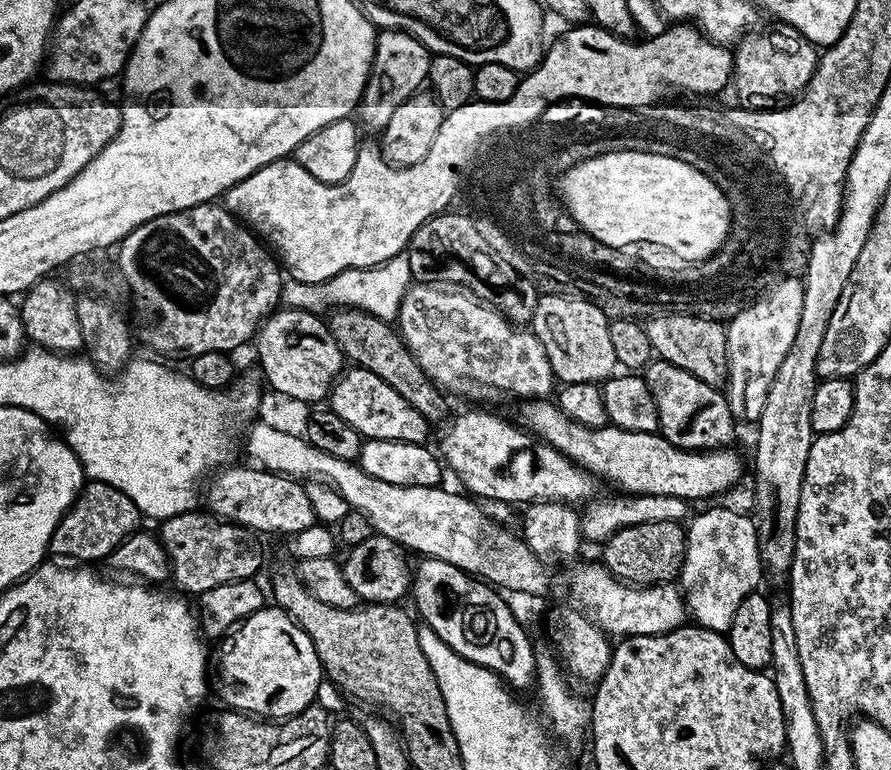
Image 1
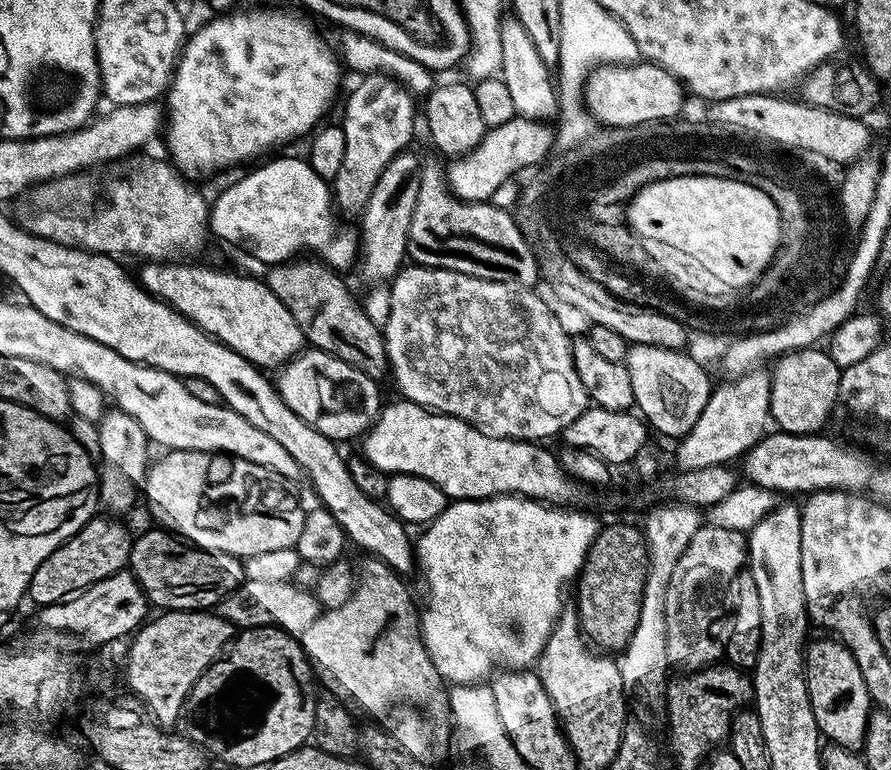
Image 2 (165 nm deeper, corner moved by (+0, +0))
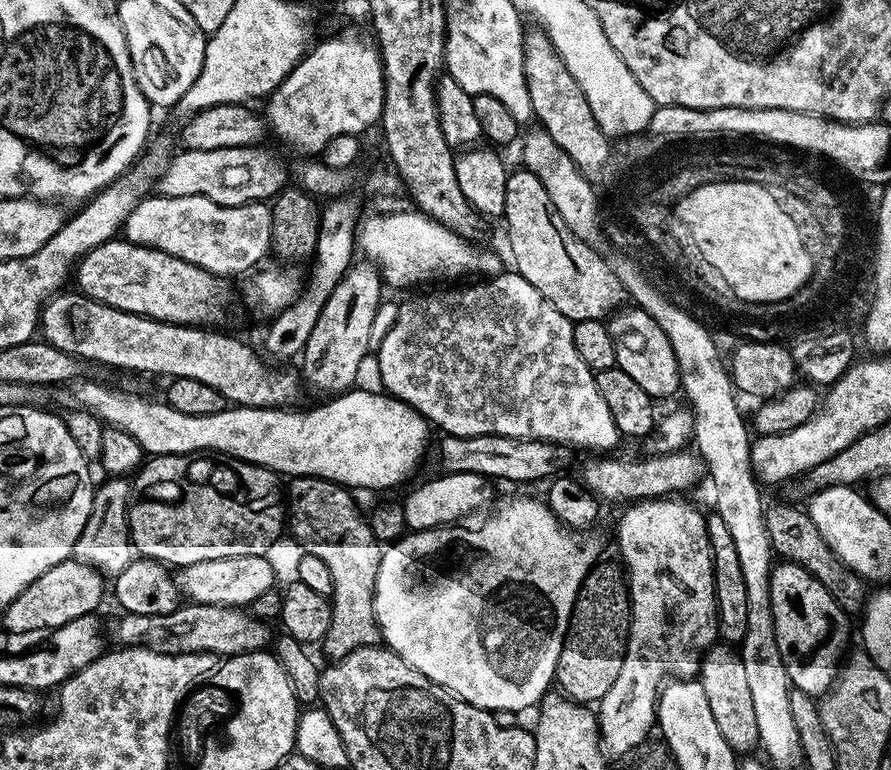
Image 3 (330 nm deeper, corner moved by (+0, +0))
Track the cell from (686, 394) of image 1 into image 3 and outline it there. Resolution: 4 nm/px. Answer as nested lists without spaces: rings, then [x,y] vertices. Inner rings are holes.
[[[635,306],[621,307],[607,321],[607,326],[614,338],[616,367],[630,374],[630,378],[634,378],[634,382],[638,382],[638,386],[642,386],[642,390],[646,390],[653,401],[660,402],[681,391],[674,346],[670,346],[670,338],[666,338],[662,326],[658,326],[658,322],[654,322],[654,318],[646,314],[646,310]]]

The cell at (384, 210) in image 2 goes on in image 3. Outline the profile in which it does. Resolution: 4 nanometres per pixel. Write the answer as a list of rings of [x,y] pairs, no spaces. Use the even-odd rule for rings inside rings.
[[[353,263],[338,286],[334,286],[334,294],[326,298],[326,306],[322,306],[322,314],[318,314],[318,322],[314,322],[314,330],[310,330],[310,338],[306,338],[306,346],[298,360],[303,383],[320,392],[328,392],[324,394],[349,391],[357,383],[356,375],[364,359],[370,356],[370,326],[373,325],[382,301],[382,281],[380,269],[375,264],[363,263]]]

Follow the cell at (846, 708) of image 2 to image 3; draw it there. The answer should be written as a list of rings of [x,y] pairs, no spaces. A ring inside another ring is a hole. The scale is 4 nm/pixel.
[[[780,562],[773,567],[770,602],[778,654],[782,654],[791,687],[813,698],[823,696],[832,685],[832,679],[849,647],[849,613],[840,608],[838,602],[834,602],[830,590],[826,590],[826,586],[822,586],[814,574],[807,572],[802,565],[791,562]]]

